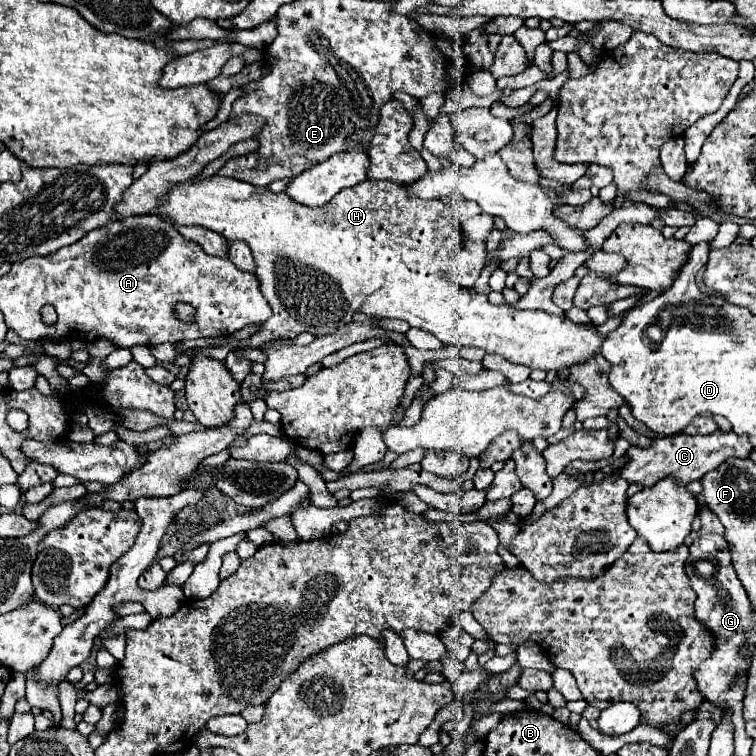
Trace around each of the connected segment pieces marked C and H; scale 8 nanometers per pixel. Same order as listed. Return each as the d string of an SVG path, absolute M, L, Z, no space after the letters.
M715 430L713 434L707 434L707 436L675 434L673 438L657 438L647 448L631 446L625 456L629 460L627 466L623 466L613 476L621 476L631 484L641 484L643 488L649 488L649 486L657 484L659 480L673 476L673 478L677 478L677 482L681 482L681 486L685 486L693 480L703 478L707 472L721 466L727 458L733 458L733 448L727 448L727 432Z
M211 176L205 180L189 180L175 186L157 210L185 226L205 226L217 230L229 242L245 242L255 258L261 292L269 302L273 316L263 328L243 340L232 336L226 344L258 347L273 340L291 340L303 332L313 336L335 334L341 326L353 320L353 314L363 312L373 318L399 318L409 326L435 334L443 344L463 344L483 348L485 352L501 354L515 364L539 370L561 370L591 358L601 350L605 336L597 334L595 326L573 324L541 310L517 310L511 306L493 306L485 294L473 288L463 288L449 280L449 266L463 246L461 226L453 216L451 206L441 200L423 200L411 196L405 186L389 180L365 180L349 190L341 190L333 202L323 208L309 208L291 200L285 192L273 194L269 188L259 188L241 180Z

